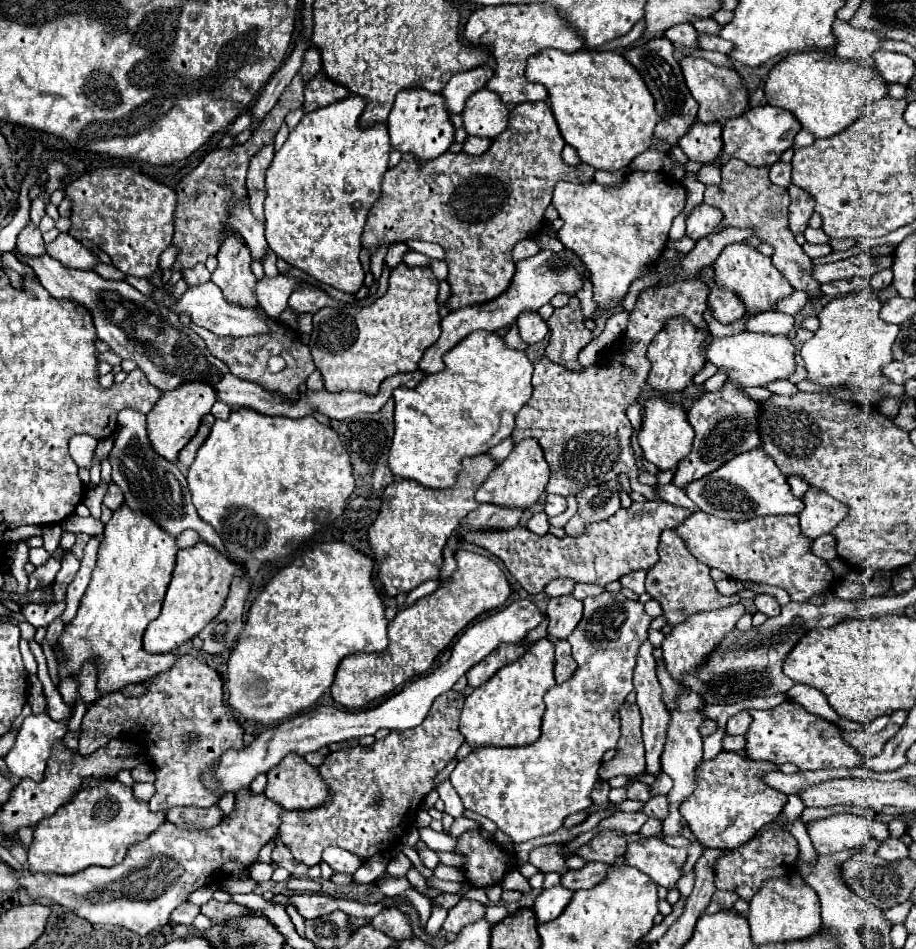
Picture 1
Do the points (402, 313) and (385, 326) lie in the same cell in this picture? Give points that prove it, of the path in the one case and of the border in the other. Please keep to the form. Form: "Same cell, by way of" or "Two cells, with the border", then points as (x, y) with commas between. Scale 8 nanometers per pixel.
Same cell, by way of (397, 316), (387, 330)

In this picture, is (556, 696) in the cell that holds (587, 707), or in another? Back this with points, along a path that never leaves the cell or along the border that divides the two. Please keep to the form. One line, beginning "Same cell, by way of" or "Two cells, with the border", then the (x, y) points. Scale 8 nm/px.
Same cell, by way of (572, 698)

